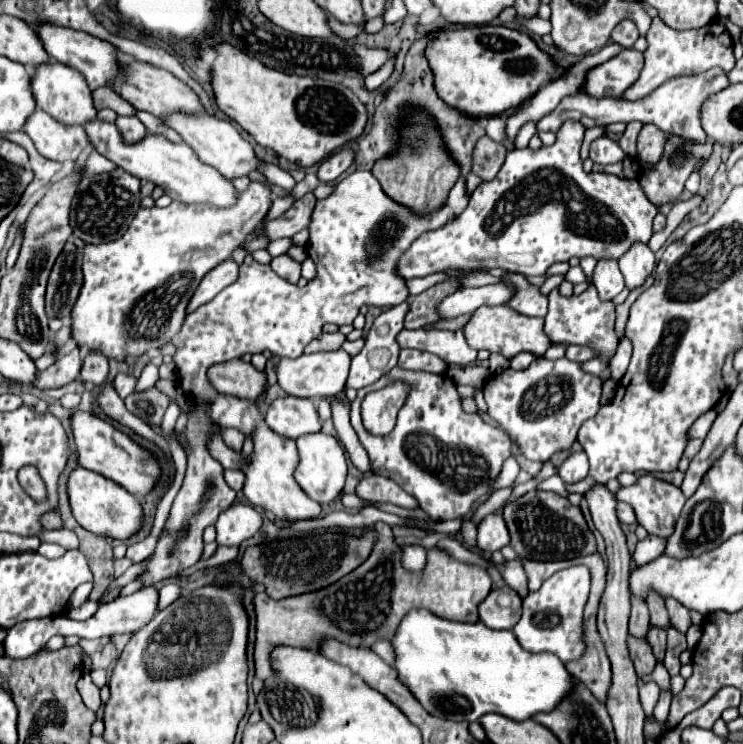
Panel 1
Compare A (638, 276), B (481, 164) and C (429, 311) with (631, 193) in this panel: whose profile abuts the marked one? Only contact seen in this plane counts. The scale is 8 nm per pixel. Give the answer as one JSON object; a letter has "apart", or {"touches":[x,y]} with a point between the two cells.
{"A":{"touches":[631,247]},"B":{"touches":[497,169]},"C":{"touches":[455,268]}}

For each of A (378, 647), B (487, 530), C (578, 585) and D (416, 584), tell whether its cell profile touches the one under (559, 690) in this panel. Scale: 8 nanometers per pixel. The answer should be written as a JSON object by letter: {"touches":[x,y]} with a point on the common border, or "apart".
{"A":{"touches":[392,651]},"B":"apart","C":{"touches":[536,652]},"D":{"touches":[432,613]}}

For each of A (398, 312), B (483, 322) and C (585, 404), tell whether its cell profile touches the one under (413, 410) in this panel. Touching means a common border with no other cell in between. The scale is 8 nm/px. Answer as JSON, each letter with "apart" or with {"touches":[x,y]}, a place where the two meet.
{"A":{"touches":[378,378]},"B":"apart","C":{"touches":[506,433]}}

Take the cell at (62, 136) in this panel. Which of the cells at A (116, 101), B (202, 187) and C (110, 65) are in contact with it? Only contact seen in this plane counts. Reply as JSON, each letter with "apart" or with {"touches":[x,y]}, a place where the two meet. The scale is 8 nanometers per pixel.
{"A":"apart","B":{"touches":[85,136]},"C":"apart"}

